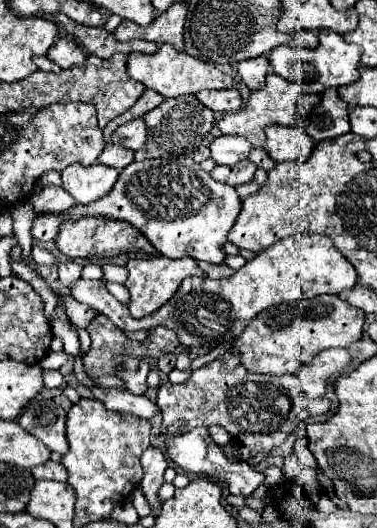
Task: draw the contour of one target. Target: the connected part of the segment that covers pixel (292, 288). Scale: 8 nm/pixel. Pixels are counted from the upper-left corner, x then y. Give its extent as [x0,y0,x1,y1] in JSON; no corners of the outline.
[69,234,355,348]

